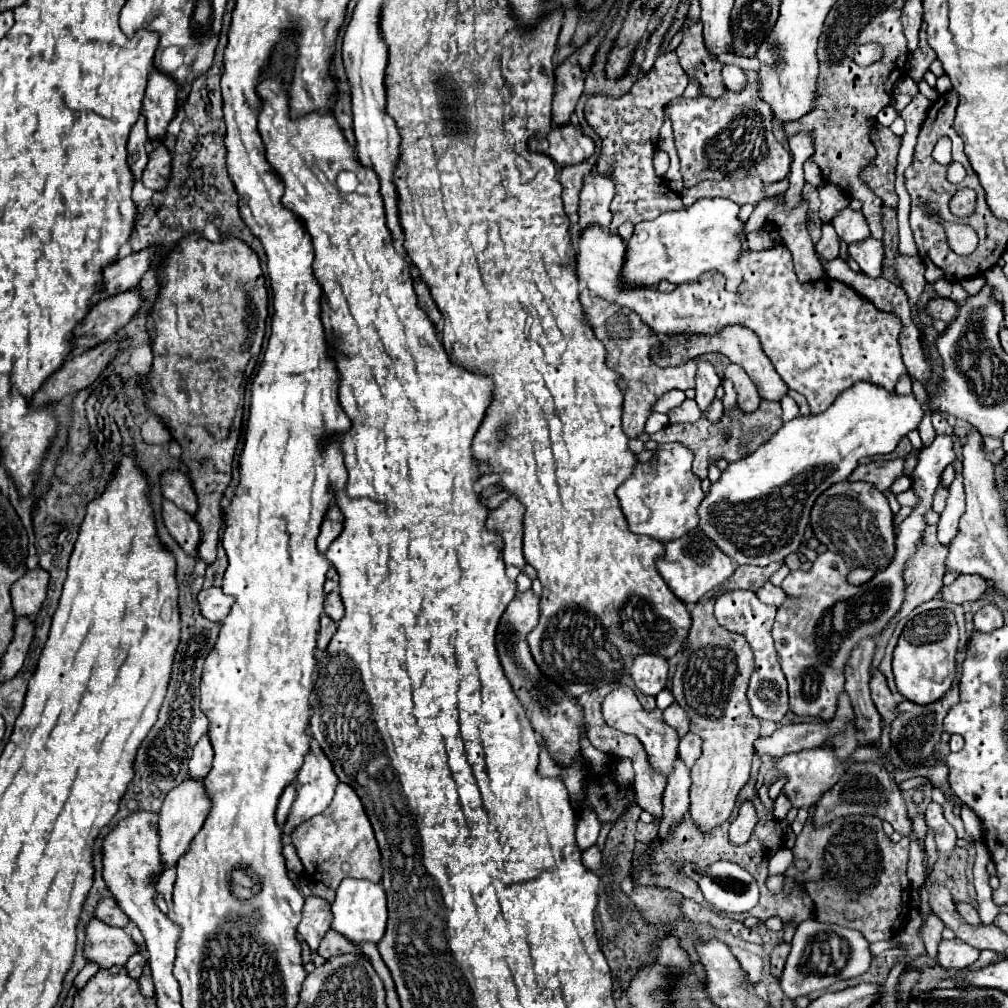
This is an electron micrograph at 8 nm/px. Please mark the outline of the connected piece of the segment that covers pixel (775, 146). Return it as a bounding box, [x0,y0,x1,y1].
[665,70,791,188]

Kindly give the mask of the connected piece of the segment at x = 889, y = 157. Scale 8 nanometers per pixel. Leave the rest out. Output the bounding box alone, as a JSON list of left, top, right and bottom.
[861,124,901,208]

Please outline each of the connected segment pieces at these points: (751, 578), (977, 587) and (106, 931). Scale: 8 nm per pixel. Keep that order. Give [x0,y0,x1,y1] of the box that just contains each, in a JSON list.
[[733,562,783,592],[941,574,987,604],[85,918,139,968]]

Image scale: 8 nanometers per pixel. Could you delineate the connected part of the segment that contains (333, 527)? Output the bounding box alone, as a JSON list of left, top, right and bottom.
[317,504,345,554]

